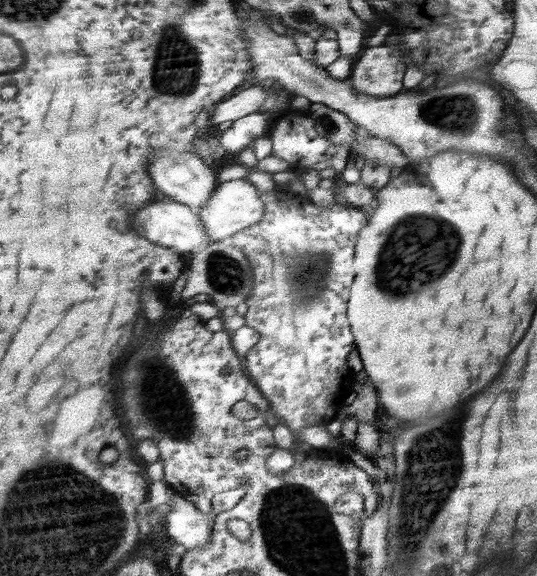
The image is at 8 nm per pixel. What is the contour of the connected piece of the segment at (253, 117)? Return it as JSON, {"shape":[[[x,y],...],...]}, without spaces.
{"shape":[[[260,110],[236,119],[226,131],[222,132],[219,139],[220,152],[230,153],[236,159],[238,152],[250,146],[251,142],[267,131],[268,121],[268,113],[260,112]]]}

